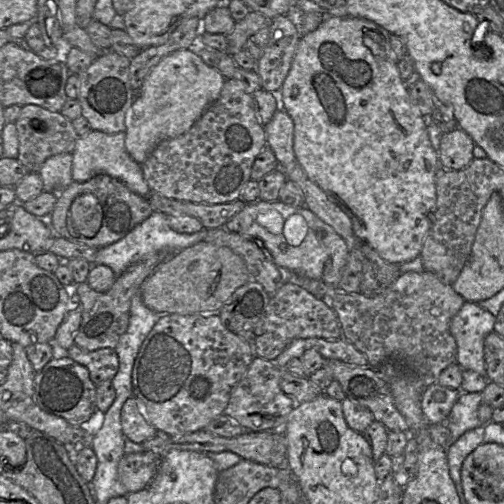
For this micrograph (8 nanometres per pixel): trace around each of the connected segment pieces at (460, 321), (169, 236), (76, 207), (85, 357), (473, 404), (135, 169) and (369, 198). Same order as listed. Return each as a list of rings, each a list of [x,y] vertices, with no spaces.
[[[465,301],[450,322],[457,344],[456,363],[463,370],[486,376],[484,339],[494,331],[495,316],[477,303]]]
[[[159,211],[153,213],[142,223],[133,228],[122,239],[106,247],[99,248],[92,265],[107,265],[114,271],[116,277],[122,274],[131,264],[148,258],[158,251],[178,252],[203,241],[206,228],[188,234],[174,231],[168,224],[168,216]]]
[[[87,193],[76,197],[71,205],[73,225],[84,237],[97,234],[102,224],[102,207],[93,194]]]
[[[74,344],[66,350],[66,355],[88,369],[90,379],[95,385],[112,380],[119,368],[118,355],[112,348],[91,351]]]
[[[459,392],[459,397],[445,422],[452,442],[458,440],[465,432],[485,425],[477,414],[482,401],[481,392]]]
[[[91,130],[89,134],[78,137],[72,152],[72,180],[86,182],[99,174],[109,175],[123,182],[132,192],[148,198],[151,190],[144,179],[141,165],[135,162],[125,148],[126,132],[106,134]]]
[[[325,17],[314,31],[302,35],[290,68],[280,89],[284,110],[294,123],[294,154],[308,178],[317,184],[350,218],[357,240],[365,242],[385,261],[401,264],[420,255],[424,239],[432,225],[436,205],[436,171],[440,167],[438,152],[433,148],[427,132],[427,121],[414,107],[409,89],[401,79],[397,58],[390,45],[390,33],[376,23],[356,17]]]

